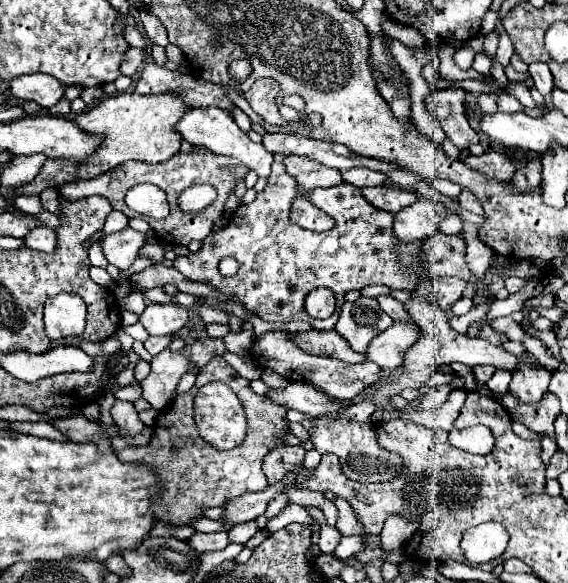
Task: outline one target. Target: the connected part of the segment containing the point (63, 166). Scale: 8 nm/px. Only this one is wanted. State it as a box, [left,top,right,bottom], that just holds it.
[19,92,191,194]

